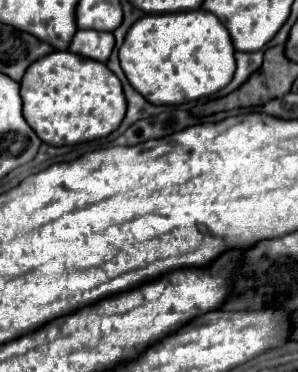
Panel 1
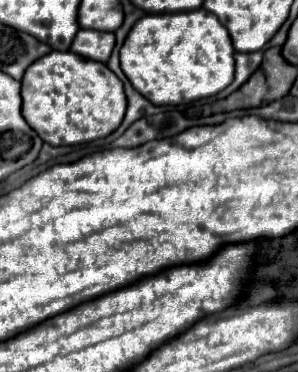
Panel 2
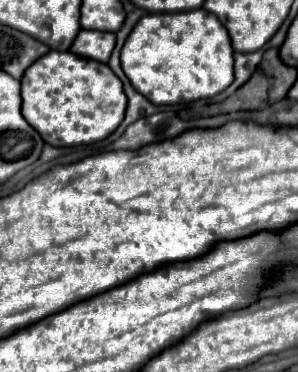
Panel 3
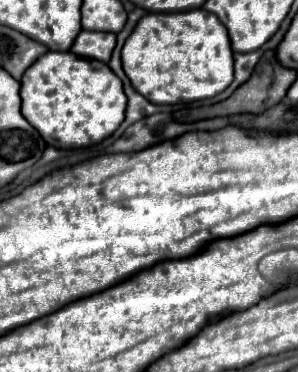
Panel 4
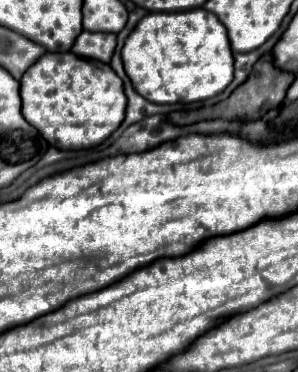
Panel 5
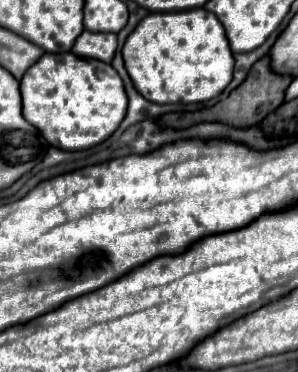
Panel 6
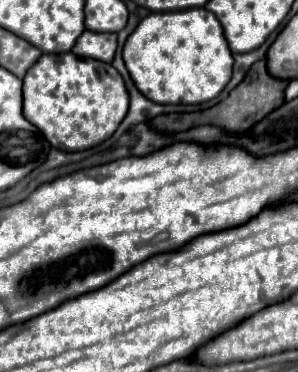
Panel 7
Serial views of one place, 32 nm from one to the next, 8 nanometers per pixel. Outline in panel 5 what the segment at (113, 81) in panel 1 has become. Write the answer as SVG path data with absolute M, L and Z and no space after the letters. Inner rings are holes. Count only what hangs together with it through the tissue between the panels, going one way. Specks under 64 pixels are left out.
M46 52L20 80L22 116L60 150L82 150L104 142L124 120L126 96L120 78L108 64L72 52Z

